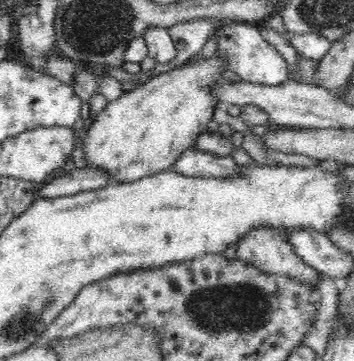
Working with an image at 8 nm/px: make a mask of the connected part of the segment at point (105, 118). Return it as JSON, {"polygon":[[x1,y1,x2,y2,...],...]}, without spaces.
{"polygon":[[214,55,210,59,183,65,167,73,160,73,153,79,138,85,134,90,125,91,116,101,110,101,106,108,92,118,82,138,82,152,86,167,96,167,108,173,110,182,129,183,148,175,158,174,162,171,173,170,176,161,185,150,192,147,198,134,206,130,206,124,213,119,214,110,219,106,213,96,211,88,213,83,222,78,222,70,226,65]]}

